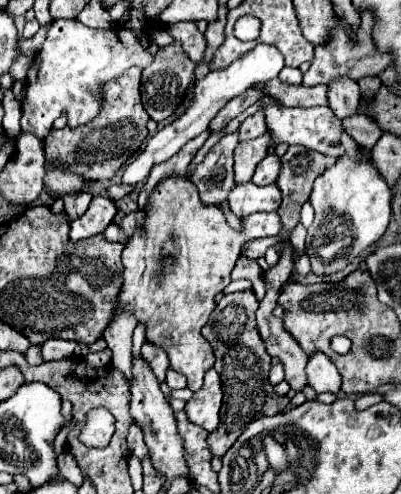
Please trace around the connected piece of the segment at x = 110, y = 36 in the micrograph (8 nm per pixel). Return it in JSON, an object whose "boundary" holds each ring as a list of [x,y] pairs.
{"boundary":[[[54,20],[52,28],[46,36],[44,46],[38,52],[38,56],[36,56],[34,64],[30,66],[28,76],[26,76],[26,98],[22,104],[22,132],[32,132],[38,138],[44,138],[50,132],[52,122],[62,114],[68,116],[70,128],[78,128],[80,124],[88,124],[90,120],[94,120],[98,116],[98,112],[102,108],[102,100],[104,100],[102,86],[106,82],[122,76],[132,66],[146,68],[152,62],[154,62],[154,54],[144,50],[136,30],[132,30],[128,26],[116,24],[108,30],[98,30],[98,28],[88,28],[78,20]]]}

